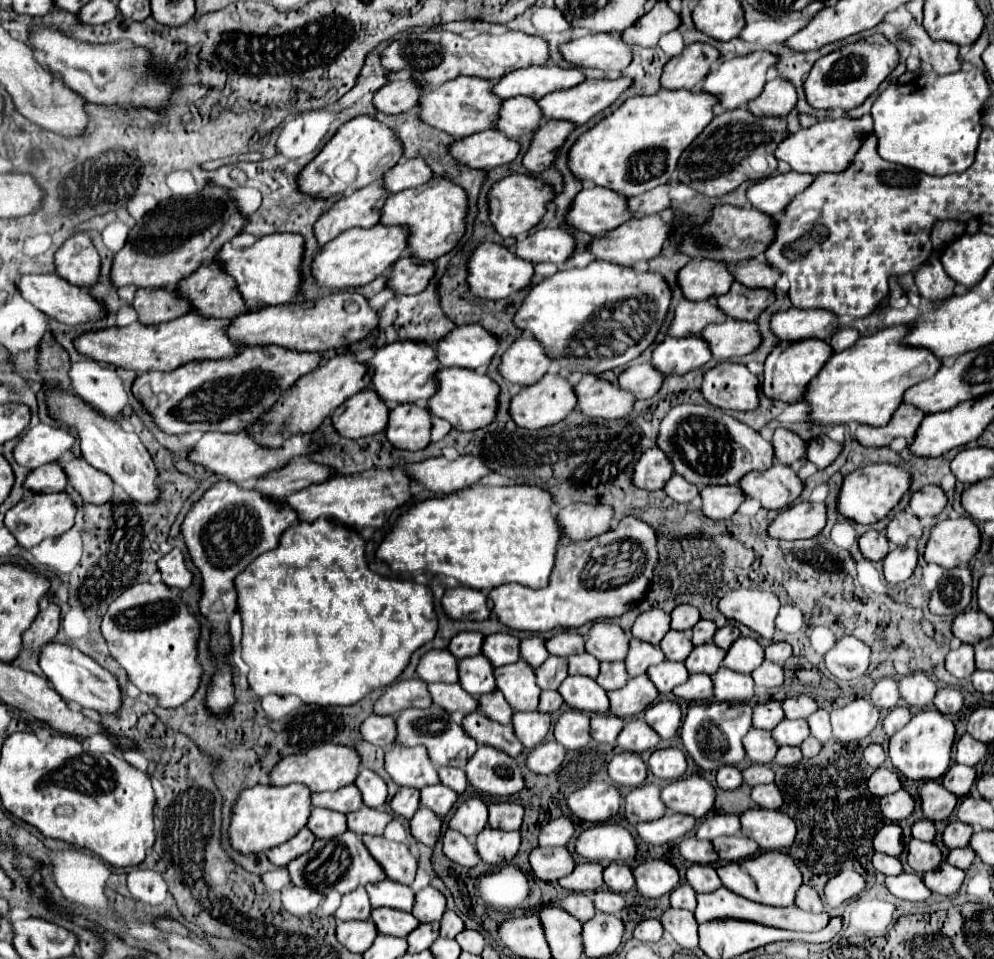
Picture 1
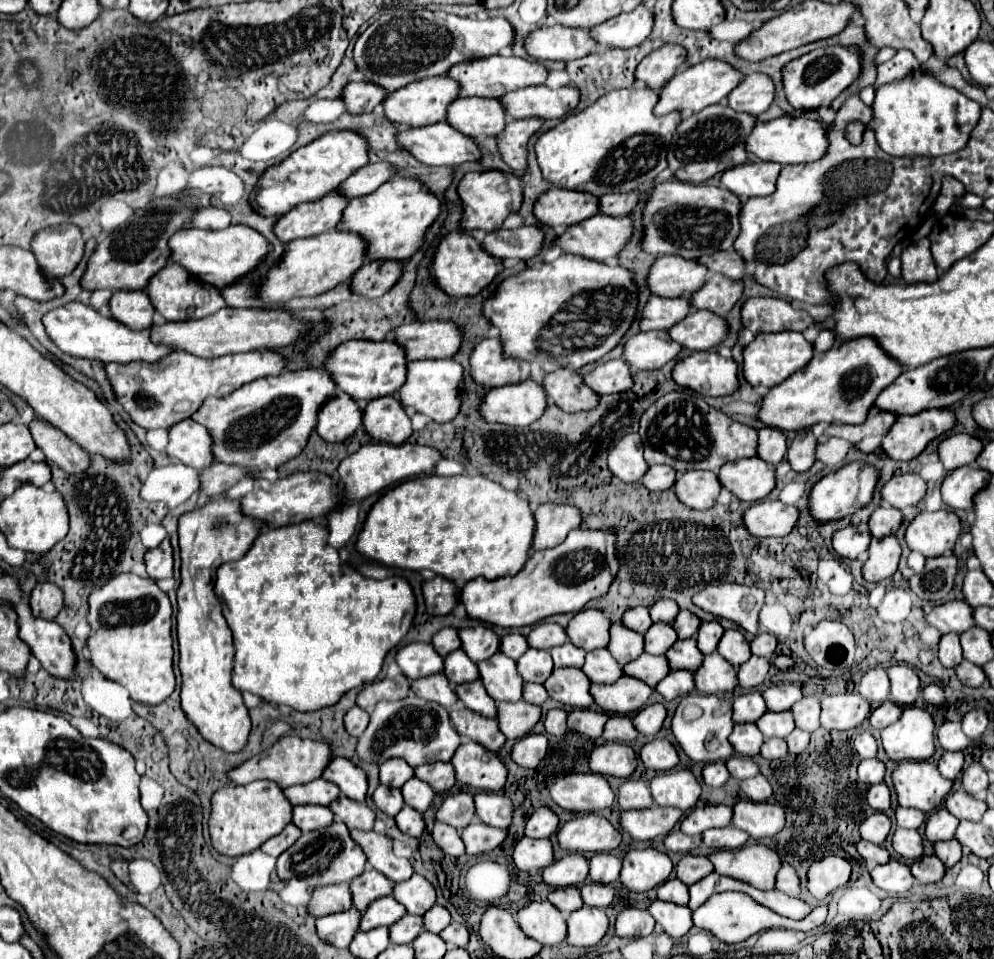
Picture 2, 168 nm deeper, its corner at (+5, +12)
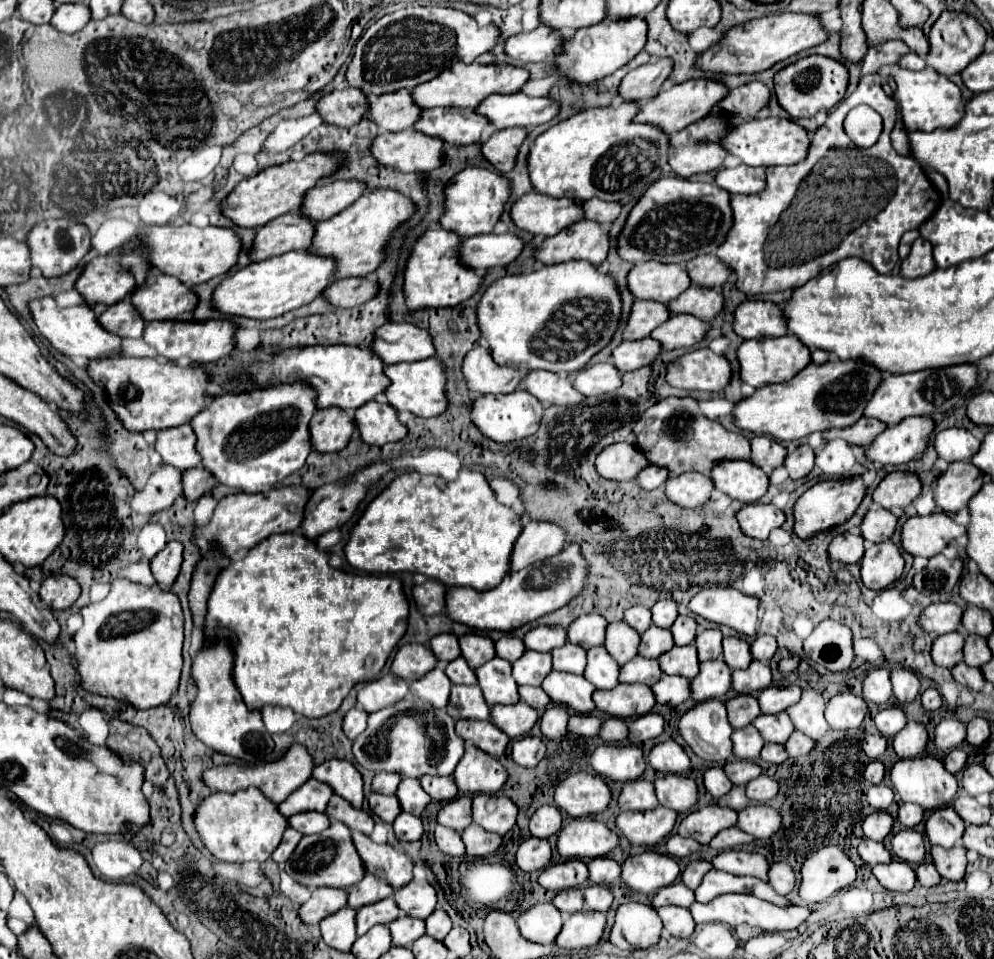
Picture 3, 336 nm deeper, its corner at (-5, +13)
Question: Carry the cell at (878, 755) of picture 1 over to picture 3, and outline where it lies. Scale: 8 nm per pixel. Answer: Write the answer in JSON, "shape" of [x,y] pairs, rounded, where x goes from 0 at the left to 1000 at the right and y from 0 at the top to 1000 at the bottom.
{"shape":[[[881,764],[881,766],[871,766],[869,773],[867,773],[867,781],[869,781],[869,785],[871,785],[875,791],[883,791],[883,789],[887,789],[889,783],[891,783],[891,771],[889,771],[885,764]]]}

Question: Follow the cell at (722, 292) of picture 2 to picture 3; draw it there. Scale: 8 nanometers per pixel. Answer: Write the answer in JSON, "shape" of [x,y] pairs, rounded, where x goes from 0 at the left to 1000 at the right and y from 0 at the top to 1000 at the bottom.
{"shape":[[[694,297],[686,310],[680,310],[672,316],[676,326],[694,326],[706,335],[716,335],[720,326],[728,322],[728,310],[722,301],[706,301],[702,297]]]}

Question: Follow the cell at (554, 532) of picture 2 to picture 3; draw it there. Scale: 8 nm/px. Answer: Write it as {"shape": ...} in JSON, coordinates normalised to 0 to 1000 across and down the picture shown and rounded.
{"shape":[[[533,543],[525,550],[525,556],[517,566],[517,577],[513,579],[513,595],[523,595],[535,587],[563,577],[569,566],[567,562],[567,554],[557,545]]]}

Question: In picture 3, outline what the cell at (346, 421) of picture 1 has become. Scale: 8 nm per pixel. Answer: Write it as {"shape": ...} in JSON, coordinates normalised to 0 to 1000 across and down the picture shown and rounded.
{"shape":[[[344,426],[318,429],[312,437],[312,464],[322,472],[342,470],[356,447],[356,439]]]}

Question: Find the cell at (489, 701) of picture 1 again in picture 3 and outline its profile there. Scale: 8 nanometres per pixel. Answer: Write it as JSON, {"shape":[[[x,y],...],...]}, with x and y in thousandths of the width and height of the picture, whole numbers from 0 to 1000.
{"shape":[[[455,714],[449,743],[457,750],[493,750],[493,737],[489,735],[481,714]]]}

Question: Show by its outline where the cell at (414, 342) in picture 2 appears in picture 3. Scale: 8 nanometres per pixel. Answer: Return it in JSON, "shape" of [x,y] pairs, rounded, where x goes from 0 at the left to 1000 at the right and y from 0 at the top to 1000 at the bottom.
{"shape":[[[394,335],[376,345],[376,356],[372,364],[386,376],[386,381],[425,376],[439,370],[439,364],[429,343],[412,337]]]}

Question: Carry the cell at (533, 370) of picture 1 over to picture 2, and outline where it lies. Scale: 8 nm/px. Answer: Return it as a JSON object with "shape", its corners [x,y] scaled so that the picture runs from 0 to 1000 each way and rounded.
{"shape":[[[501,350],[479,359],[473,371],[473,380],[477,396],[489,405],[519,400],[533,392],[531,377],[523,377],[521,373],[507,373],[507,363],[503,361]]]}

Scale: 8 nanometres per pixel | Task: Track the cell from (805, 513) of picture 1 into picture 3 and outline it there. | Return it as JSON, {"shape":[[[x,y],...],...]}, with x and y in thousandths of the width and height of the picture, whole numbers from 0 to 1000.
{"shape":[[[755,525],[740,535],[740,541],[748,558],[759,562],[773,562],[775,554],[789,545],[789,535],[779,527]]]}

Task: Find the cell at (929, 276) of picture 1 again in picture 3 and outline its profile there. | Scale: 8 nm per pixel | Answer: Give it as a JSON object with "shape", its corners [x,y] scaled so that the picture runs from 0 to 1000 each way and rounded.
{"shape":[[[924,247],[918,253],[915,266],[905,276],[905,287],[920,291],[920,289],[930,289],[930,287],[938,285],[940,281],[942,281],[942,276],[940,276],[940,268],[938,268],[938,255],[932,249]]]}

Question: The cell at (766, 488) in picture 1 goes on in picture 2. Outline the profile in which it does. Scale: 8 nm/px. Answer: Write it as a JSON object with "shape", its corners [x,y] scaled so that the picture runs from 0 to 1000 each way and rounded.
{"shape":[[[748,478],[724,488],[722,501],[748,523],[763,523],[781,509],[781,490],[767,478]]]}

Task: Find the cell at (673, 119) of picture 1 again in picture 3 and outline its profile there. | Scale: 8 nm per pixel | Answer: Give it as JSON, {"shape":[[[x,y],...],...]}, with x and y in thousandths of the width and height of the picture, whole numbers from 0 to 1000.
{"shape":[[[638,105],[590,114],[559,128],[539,143],[529,164],[535,195],[551,205],[632,210],[634,203],[650,199],[668,182],[672,141],[656,130],[638,128],[642,112]]]}

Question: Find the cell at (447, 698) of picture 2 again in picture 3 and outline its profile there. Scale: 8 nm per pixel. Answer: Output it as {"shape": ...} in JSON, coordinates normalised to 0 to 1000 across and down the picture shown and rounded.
{"shape":[[[439,693],[433,702],[429,702],[425,708],[412,712],[412,723],[421,729],[433,731],[439,739],[445,739],[451,735],[453,727],[453,708],[447,702],[447,693]]]}

